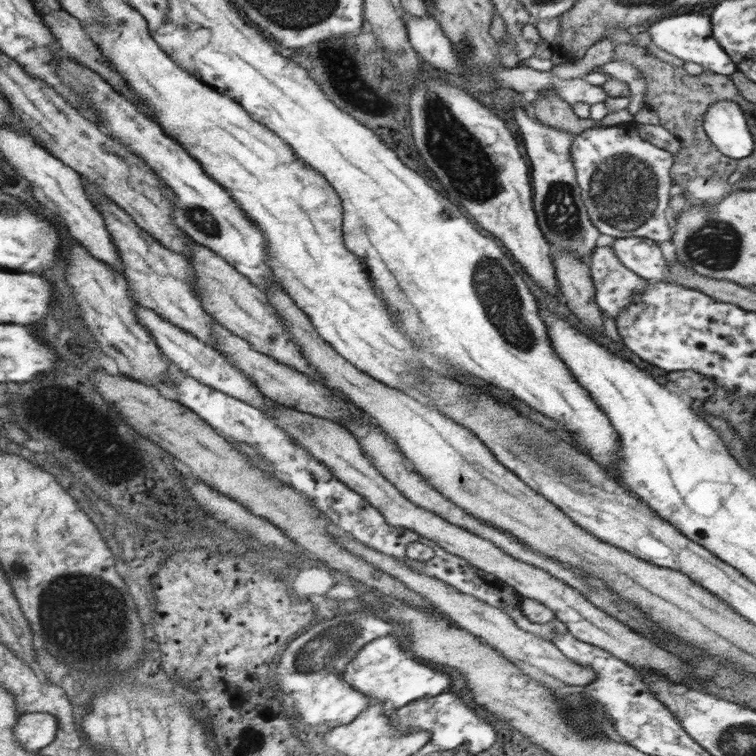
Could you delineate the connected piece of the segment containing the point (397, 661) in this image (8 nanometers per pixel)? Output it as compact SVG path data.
M390 635L371 640L360 648L341 675L346 684L383 704L383 712L388 713L414 700L438 696L449 690L452 682L450 675L429 668L429 664L424 666L423 660L402 648L400 642Z

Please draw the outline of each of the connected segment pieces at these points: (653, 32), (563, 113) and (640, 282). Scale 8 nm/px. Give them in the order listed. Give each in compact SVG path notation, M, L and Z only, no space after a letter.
M669 14L662 17L658 22L650 24L645 29L650 34L652 42L660 49L671 53L675 57L685 62L692 62L702 65L706 71L714 72L719 75L730 76L737 71L736 65L722 46L714 39L712 30L712 20L709 16L698 14Z
M538 93L533 102L534 119L542 125L566 131L572 135L581 135L584 130L600 127L599 121L578 118L572 111L571 104L554 94Z
M613 244L596 247L589 264L598 308L614 319L635 294L643 293L647 287L645 278L631 272L618 260Z

